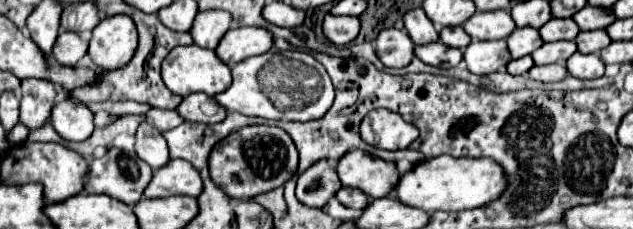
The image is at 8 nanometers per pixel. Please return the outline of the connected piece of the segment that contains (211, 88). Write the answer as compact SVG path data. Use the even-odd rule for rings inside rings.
M196 44L190 46L176 46L162 62L162 80L166 88L174 94L188 96L194 92L204 92L208 96L214 96L218 92L224 92L230 84L230 68L218 60L214 50L200 48Z

